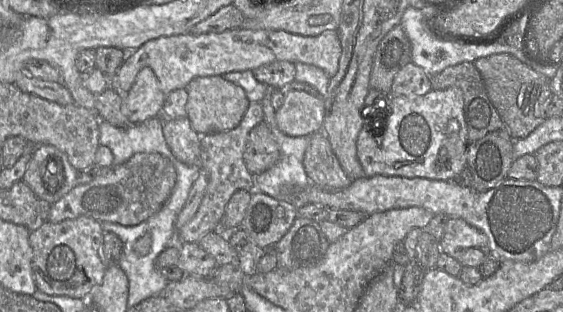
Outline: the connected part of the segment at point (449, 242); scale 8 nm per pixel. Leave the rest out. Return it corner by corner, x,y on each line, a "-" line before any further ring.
449,218
445,232
439,241
443,253
459,262
468,248
487,249
488,238
477,228
469,225
461,218

